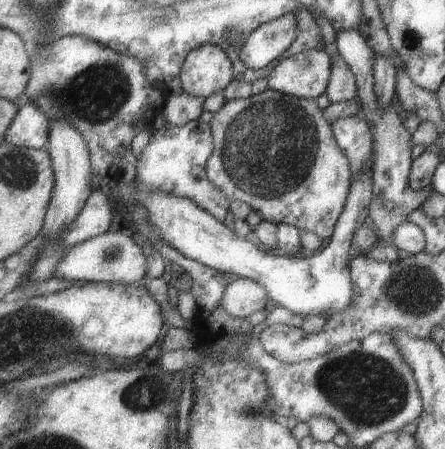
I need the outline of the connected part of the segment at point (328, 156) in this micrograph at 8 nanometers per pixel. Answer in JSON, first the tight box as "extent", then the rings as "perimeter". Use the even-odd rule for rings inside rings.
{"extent":[204,87,349,242],"perimeter":[[[268,87],[247,98],[227,100],[210,121],[212,152],[204,163],[209,183],[231,201],[243,201],[272,224],[289,224],[298,230],[312,231],[325,242],[346,200],[349,184],[347,156],[334,140],[330,123],[322,116],[316,100],[297,99]]]}

